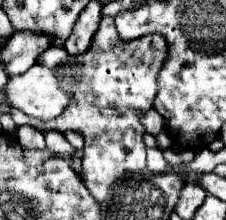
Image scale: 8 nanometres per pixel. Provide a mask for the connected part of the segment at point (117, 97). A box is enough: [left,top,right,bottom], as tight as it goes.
[36,17,166,203]

